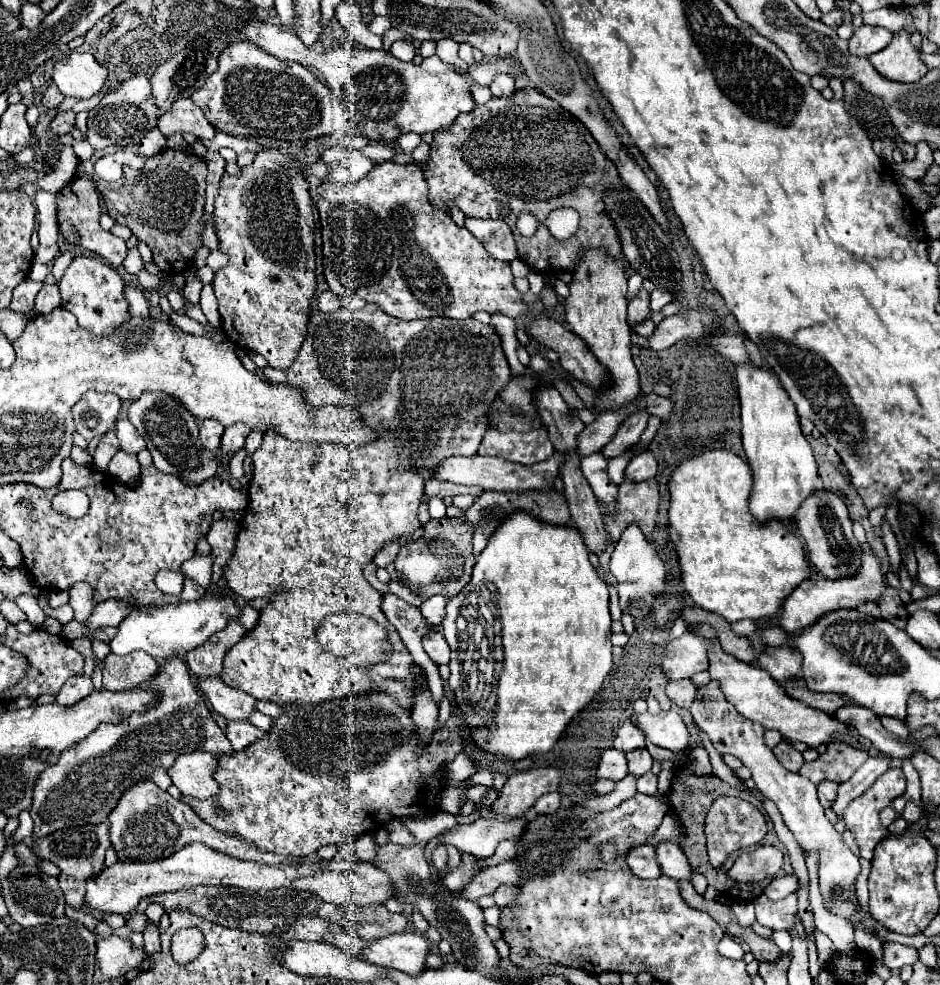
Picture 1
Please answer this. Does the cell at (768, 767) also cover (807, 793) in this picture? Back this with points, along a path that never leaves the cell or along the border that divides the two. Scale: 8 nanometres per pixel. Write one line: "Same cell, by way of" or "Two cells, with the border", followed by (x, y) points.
Same cell, by way of (776, 774), (787, 784)

